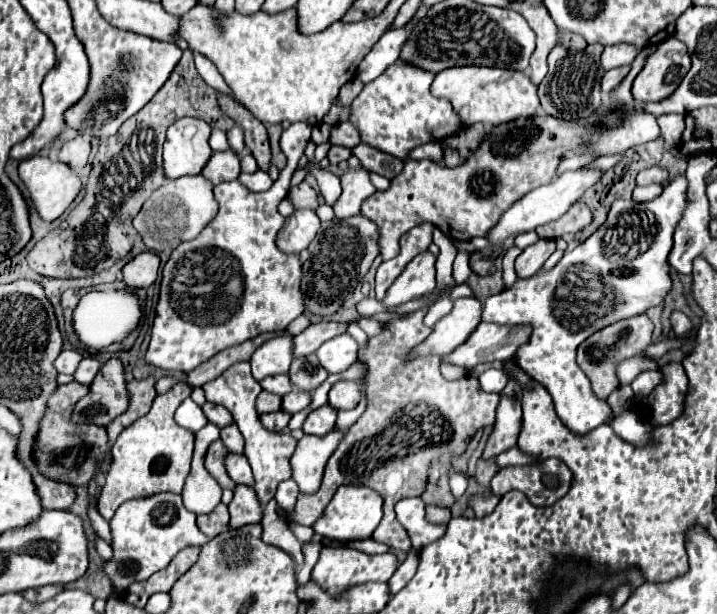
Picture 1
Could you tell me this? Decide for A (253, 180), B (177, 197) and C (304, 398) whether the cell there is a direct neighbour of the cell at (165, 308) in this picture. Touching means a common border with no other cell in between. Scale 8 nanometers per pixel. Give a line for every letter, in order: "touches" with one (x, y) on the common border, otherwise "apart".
A: touches (251, 189)
B: touches (206, 224)
C: apart

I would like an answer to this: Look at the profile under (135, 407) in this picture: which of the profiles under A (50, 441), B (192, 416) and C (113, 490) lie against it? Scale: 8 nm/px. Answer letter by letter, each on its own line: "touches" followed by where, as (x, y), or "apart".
A: touches (107, 436)
B: apart
C: touches (134, 421)

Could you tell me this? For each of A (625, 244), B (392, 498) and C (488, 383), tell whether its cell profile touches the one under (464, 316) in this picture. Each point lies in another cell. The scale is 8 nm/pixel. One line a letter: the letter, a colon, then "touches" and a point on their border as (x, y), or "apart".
A: touches (481, 313)
B: touches (418, 344)
C: apart

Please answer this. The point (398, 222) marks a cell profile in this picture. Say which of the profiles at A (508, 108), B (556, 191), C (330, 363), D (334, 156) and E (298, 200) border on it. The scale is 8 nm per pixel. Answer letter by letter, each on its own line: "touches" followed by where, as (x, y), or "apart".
A: touches (513, 119)
B: touches (519, 199)
C: apart
D: apart
E: apart

